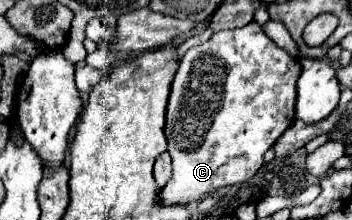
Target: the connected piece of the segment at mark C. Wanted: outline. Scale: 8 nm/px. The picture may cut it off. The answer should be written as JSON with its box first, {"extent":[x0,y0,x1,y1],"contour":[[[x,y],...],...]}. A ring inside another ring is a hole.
{"extent":[161,20,301,204],"contour":[[[253,20],[247,26],[219,30],[205,44],[191,48],[179,62],[167,104],[165,136],[173,158],[173,178],[161,192],[163,204],[189,204],[219,188],[249,182],[263,166],[263,154],[295,120],[295,84],[301,64],[265,36]]]}

